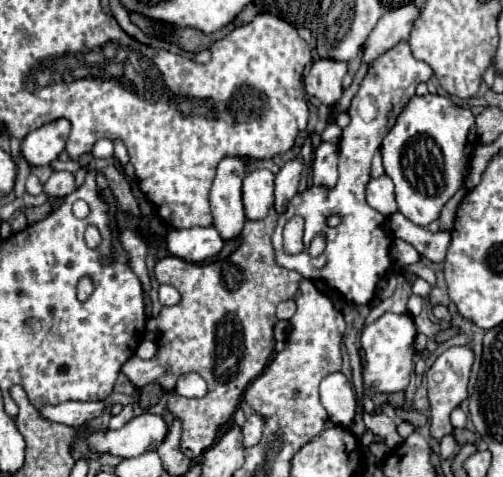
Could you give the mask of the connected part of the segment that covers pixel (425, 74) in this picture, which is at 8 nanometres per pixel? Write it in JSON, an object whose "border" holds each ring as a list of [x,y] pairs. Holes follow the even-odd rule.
{"border":[[[401,41],[399,45],[395,45],[395,49],[391,49],[391,53],[383,53],[383,57],[379,57],[379,61],[375,61],[375,65],[371,65],[371,69],[367,71],[367,77],[363,79],[363,85],[359,89],[359,93],[355,95],[355,101],[351,103],[351,109],[347,111],[351,117],[351,123],[343,129],[343,137],[339,141],[339,181],[335,185],[335,189],[323,189],[323,187],[309,187],[305,193],[297,193],[291,203],[287,205],[285,213],[279,217],[277,229],[273,233],[273,249],[275,249],[275,261],[279,267],[285,269],[293,269],[297,273],[301,273],[305,279],[323,279],[327,281],[331,287],[335,287],[337,291],[341,291],[345,295],[345,299],[353,305],[369,305],[371,299],[375,297],[377,291],[377,283],[387,277],[387,273],[391,271],[391,255],[389,255],[389,247],[391,247],[391,237],[387,237],[385,227],[381,227],[385,223],[385,217],[371,209],[365,201],[365,187],[369,183],[369,167],[371,167],[371,157],[375,153],[375,149],[379,149],[383,137],[389,133],[389,129],[393,127],[399,111],[411,101],[411,97],[415,95],[415,89],[419,83],[427,83],[429,77],[433,75],[431,67],[423,61],[415,61],[415,57],[411,57],[411,49],[407,45],[407,41]],[[293,215],[301,215],[305,219],[305,235],[303,235],[303,243],[305,247],[311,243],[311,239],[323,231],[327,233],[327,249],[323,255],[319,257],[311,257],[307,251],[297,253],[297,255],[287,255],[283,251],[283,225],[293,217]],[[331,215],[339,215],[341,223],[337,227],[327,227],[327,219]]]}

